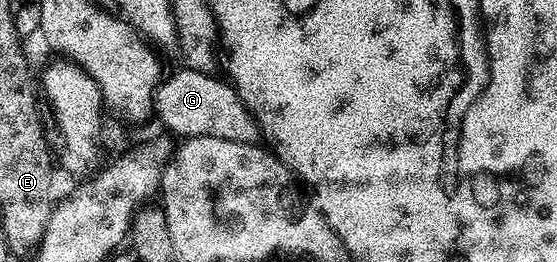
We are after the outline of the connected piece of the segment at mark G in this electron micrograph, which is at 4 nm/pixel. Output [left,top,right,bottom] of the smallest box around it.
[153,68,260,143]

